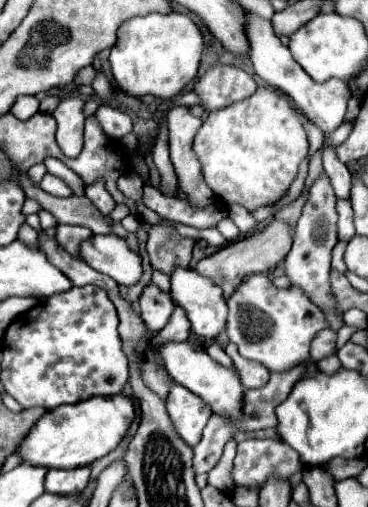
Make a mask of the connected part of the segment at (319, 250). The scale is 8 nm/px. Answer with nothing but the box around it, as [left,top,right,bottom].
[284,173,338,311]

